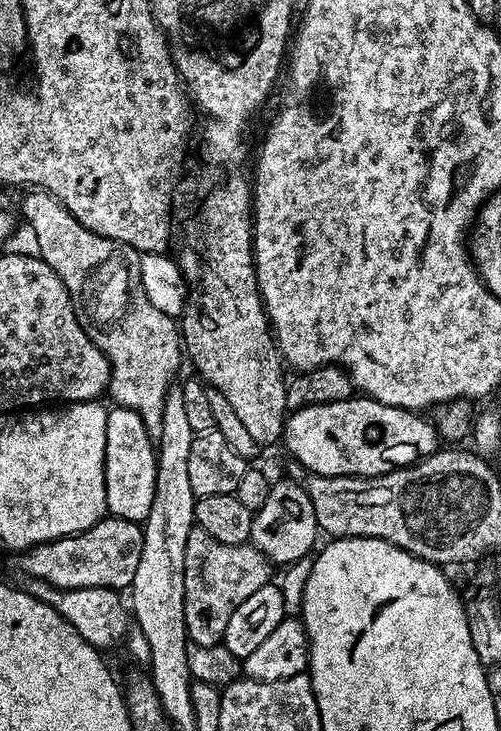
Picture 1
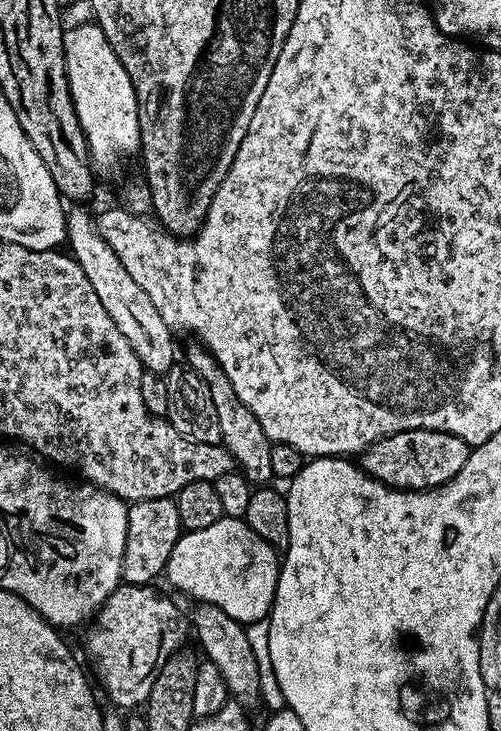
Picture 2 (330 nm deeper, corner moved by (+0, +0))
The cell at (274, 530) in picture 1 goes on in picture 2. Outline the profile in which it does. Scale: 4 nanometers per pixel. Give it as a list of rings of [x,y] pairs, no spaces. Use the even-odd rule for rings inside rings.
[[[224,515],[218,522],[205,526],[202,530],[184,532],[178,538],[168,559],[166,580],[180,592],[193,596],[193,601],[218,606],[225,614],[230,614],[239,624],[253,626],[265,619],[272,611],[274,594],[280,577],[281,553],[266,538],[260,538],[250,530],[242,518]]]

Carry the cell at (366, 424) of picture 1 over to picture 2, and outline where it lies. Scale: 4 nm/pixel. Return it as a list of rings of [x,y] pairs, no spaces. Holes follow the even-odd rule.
[[[415,428],[398,434],[390,434],[359,453],[358,463],[366,474],[375,480],[381,480],[391,488],[419,490],[436,488],[446,483],[462,466],[466,466],[466,458],[470,446],[462,438],[449,432],[439,432],[428,428]]]

